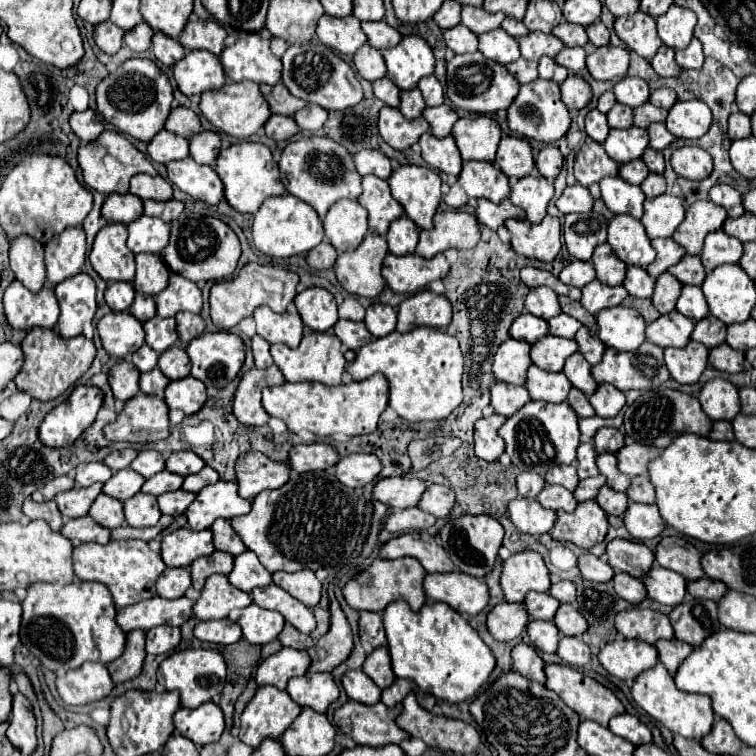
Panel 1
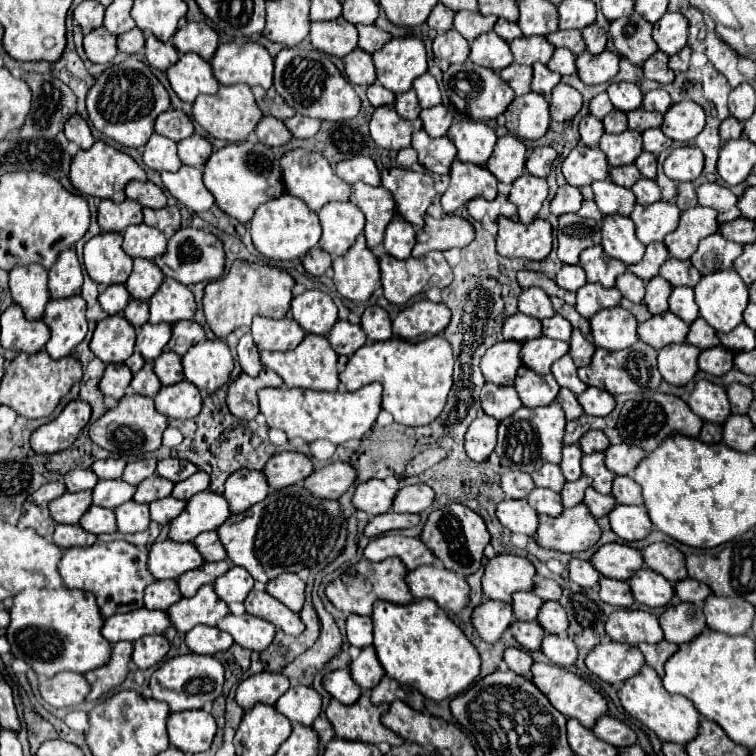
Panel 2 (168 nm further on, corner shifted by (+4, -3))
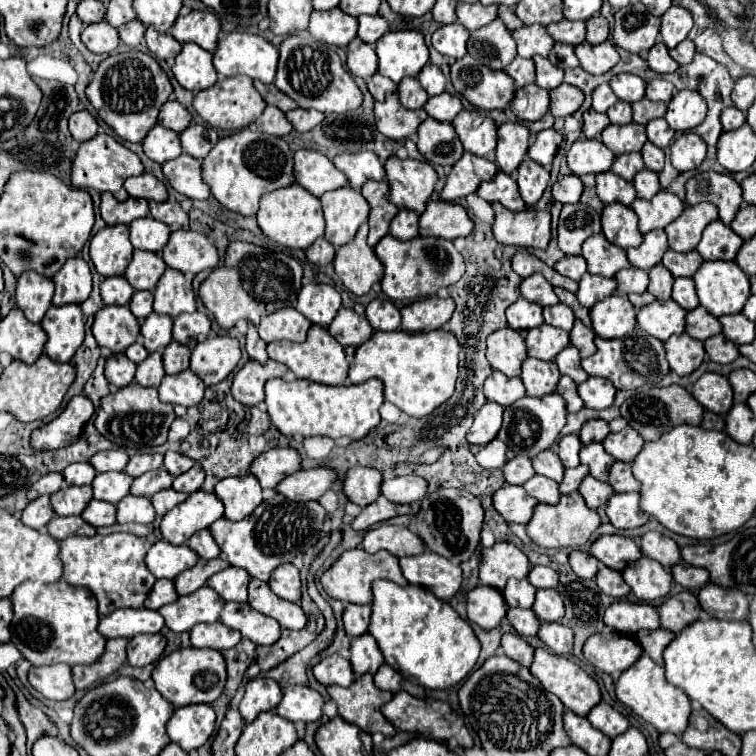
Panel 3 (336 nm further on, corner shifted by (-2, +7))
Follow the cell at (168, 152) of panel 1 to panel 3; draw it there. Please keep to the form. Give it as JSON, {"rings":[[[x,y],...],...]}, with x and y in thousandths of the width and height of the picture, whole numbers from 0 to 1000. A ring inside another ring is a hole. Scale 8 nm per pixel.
{"rings":[[[206,164],[196,180],[190,183],[190,204],[209,214],[217,217],[225,209],[233,209],[241,204],[241,193],[238,193],[238,180],[230,172],[222,172],[212,164]]]}

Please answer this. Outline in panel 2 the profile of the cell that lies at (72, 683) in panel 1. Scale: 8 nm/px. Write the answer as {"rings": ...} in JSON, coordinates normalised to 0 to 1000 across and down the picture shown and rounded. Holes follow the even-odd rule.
{"rings":[[[77,889],[71,897],[53,902],[53,918],[71,937],[103,934],[119,918],[119,905],[111,892]]]}

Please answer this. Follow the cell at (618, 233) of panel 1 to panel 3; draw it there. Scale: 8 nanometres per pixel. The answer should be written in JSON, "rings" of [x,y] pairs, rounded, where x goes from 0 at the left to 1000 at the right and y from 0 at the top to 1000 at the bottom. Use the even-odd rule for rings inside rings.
{"rings":[[[802,270],[796,278],[796,310],[802,317],[820,328],[836,328],[849,323],[849,310],[844,304],[844,286],[836,280],[833,272],[825,270]]]}

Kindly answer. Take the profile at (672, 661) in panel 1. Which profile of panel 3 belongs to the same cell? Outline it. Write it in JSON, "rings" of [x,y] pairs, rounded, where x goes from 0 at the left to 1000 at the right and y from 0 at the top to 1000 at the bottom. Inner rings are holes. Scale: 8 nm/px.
{"rings":[[[847,833],[841,839],[841,847],[844,852],[849,854],[852,865],[860,868],[865,876],[870,876],[876,881],[876,860],[881,857],[881,852],[886,852],[892,844],[892,839],[886,833],[865,833],[865,836],[857,836],[857,833]]]}

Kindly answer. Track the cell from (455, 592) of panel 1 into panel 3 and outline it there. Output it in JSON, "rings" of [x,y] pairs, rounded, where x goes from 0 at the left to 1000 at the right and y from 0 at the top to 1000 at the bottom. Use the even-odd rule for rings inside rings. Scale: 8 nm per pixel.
{"rings":[[[569,728],[529,738],[529,751],[540,772],[566,778],[577,786],[577,791],[593,796],[611,775],[611,754],[595,741],[574,733]]]}

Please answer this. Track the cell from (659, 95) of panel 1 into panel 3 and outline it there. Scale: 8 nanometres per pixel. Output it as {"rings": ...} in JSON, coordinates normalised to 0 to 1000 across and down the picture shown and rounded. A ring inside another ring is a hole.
{"rings":[[[868,103],[854,114],[854,130],[865,135],[886,135],[889,122],[892,122],[892,111],[878,103]]]}

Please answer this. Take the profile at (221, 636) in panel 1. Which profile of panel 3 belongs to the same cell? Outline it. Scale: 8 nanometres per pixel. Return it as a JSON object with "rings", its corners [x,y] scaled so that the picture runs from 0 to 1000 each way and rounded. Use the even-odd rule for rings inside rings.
{"rings":[[[294,823],[283,825],[259,825],[251,833],[251,852],[257,857],[283,857],[283,860],[299,860],[317,849],[317,839],[312,833],[304,833],[294,828]]]}

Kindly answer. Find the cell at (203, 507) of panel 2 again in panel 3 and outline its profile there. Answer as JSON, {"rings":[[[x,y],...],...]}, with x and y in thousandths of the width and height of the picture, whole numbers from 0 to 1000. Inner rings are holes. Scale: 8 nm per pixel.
{"rings":[[[262,648],[214,685],[214,712],[230,722],[246,720],[257,704],[265,704],[294,685],[294,675],[294,664],[288,664],[283,653]]]}

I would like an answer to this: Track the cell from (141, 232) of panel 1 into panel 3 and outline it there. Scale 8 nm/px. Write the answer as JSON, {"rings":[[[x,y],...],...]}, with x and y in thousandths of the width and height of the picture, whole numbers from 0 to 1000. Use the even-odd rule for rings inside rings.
{"rings":[[[198,286],[183,288],[172,296],[172,320],[180,331],[196,331],[212,336],[225,312],[225,302]]]}

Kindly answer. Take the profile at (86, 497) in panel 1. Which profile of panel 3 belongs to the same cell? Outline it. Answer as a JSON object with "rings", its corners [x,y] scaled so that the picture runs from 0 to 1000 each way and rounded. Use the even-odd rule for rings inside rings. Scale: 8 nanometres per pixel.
{"rings":[[[90,643],[69,653],[69,672],[77,683],[98,683],[108,680],[119,661],[122,661],[119,643]]]}

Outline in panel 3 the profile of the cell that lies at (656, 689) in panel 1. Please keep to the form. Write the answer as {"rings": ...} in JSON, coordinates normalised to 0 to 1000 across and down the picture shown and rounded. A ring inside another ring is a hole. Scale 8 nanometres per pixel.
{"rings":[[[847,868],[839,881],[825,886],[812,905],[812,915],[825,934],[831,934],[841,947],[852,950],[857,958],[862,958],[870,968],[889,968],[899,974],[902,966],[907,963],[915,939],[913,926],[907,923],[907,918],[902,918],[902,913],[881,902],[878,884],[860,876],[860,870]]]}

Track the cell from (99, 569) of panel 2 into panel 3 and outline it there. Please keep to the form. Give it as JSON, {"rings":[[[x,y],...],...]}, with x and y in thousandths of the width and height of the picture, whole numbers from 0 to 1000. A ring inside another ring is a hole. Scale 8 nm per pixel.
{"rings":[[[177,706],[146,709],[93,709],[79,720],[79,741],[85,743],[85,767],[93,775],[114,775],[130,794],[130,815],[140,815],[156,804],[188,804],[193,786],[206,770],[190,746],[193,722]]]}

